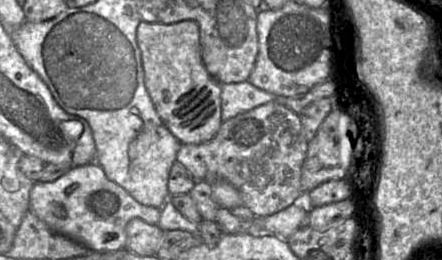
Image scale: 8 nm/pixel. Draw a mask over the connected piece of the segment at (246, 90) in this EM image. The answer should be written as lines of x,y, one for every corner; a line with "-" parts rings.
248,81
221,84
221,120
229,120
277,98
277,95
259,89

